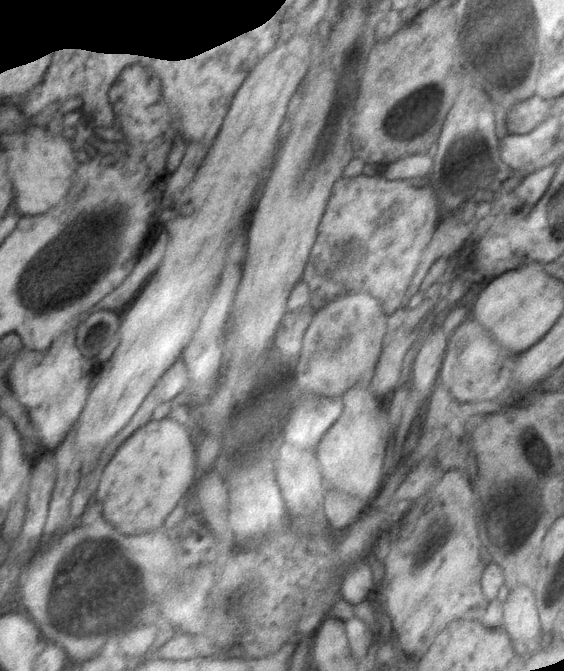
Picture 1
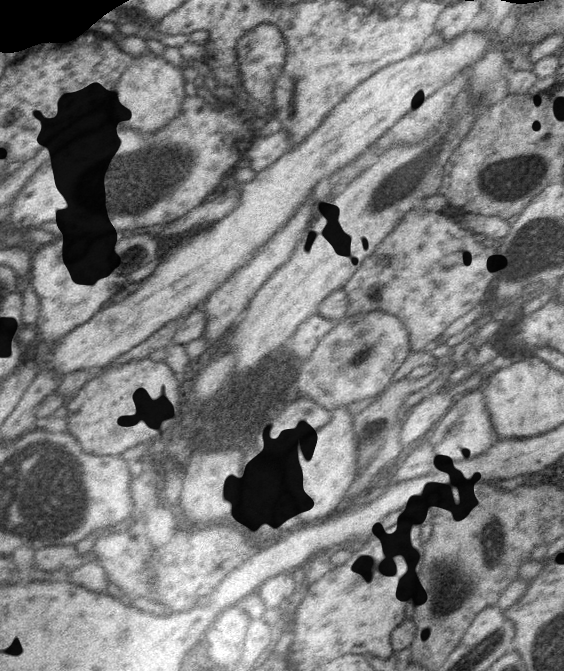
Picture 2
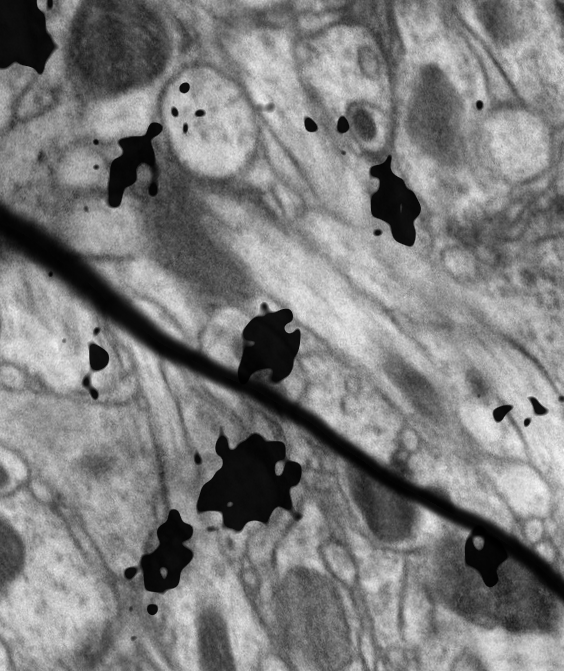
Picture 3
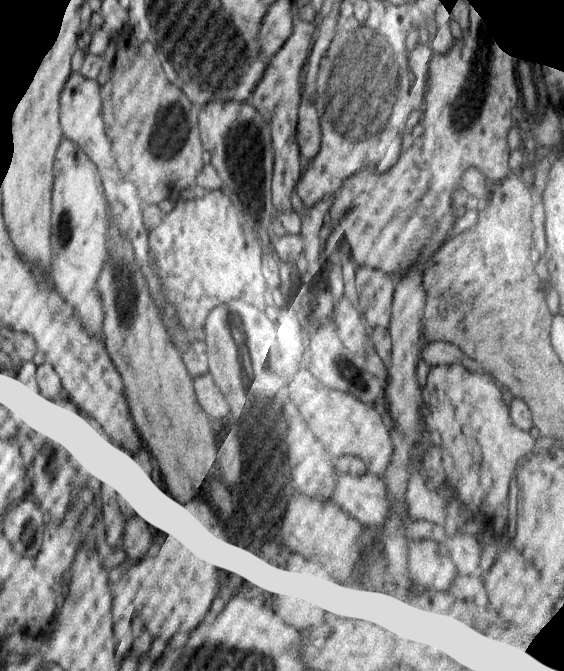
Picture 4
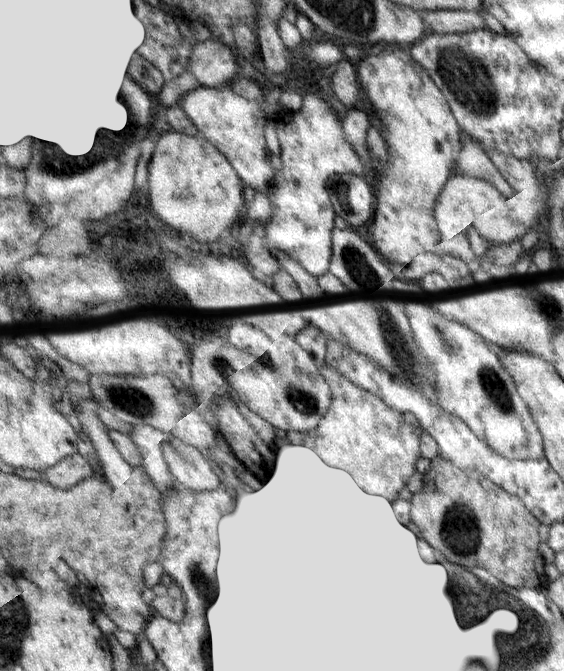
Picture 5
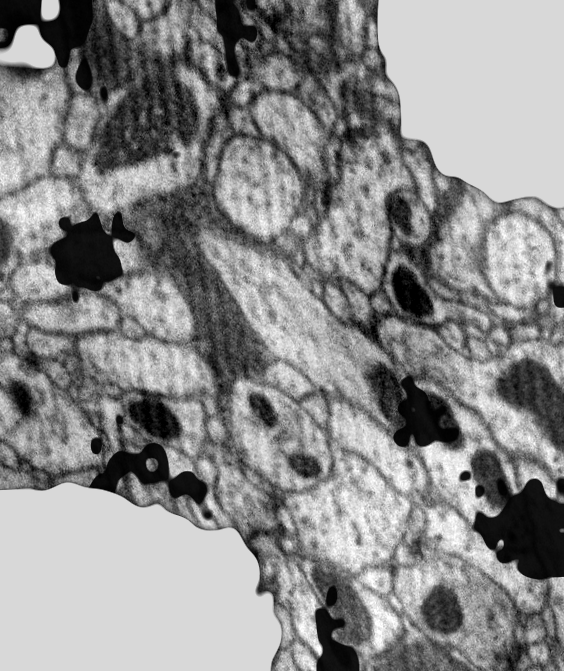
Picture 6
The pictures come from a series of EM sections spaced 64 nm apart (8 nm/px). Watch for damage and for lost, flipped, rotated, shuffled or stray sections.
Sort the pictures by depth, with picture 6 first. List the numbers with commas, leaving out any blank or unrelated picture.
6, 5, 4, 3, 2, 1

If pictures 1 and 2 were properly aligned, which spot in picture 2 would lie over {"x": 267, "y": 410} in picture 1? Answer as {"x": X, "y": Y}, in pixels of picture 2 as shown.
{"x": 260, "y": 392}

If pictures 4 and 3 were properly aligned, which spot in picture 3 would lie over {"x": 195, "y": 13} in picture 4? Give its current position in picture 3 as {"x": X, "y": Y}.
{"x": 498, "y": 599}

